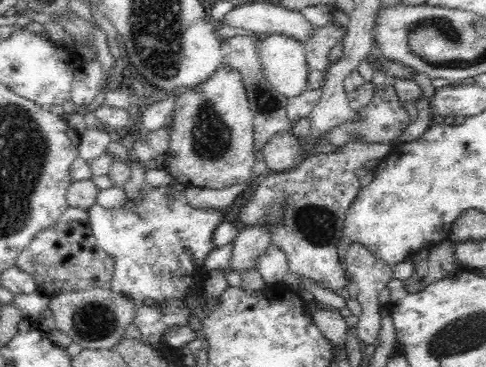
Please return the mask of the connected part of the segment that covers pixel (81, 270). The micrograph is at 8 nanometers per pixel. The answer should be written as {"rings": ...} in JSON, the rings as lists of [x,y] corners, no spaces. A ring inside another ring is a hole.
{"rings":[[[68,207],[50,228],[38,232],[27,248],[16,258],[16,267],[32,275],[36,291],[50,297],[90,288],[108,290],[112,286],[114,260],[97,245],[88,211]]]}

